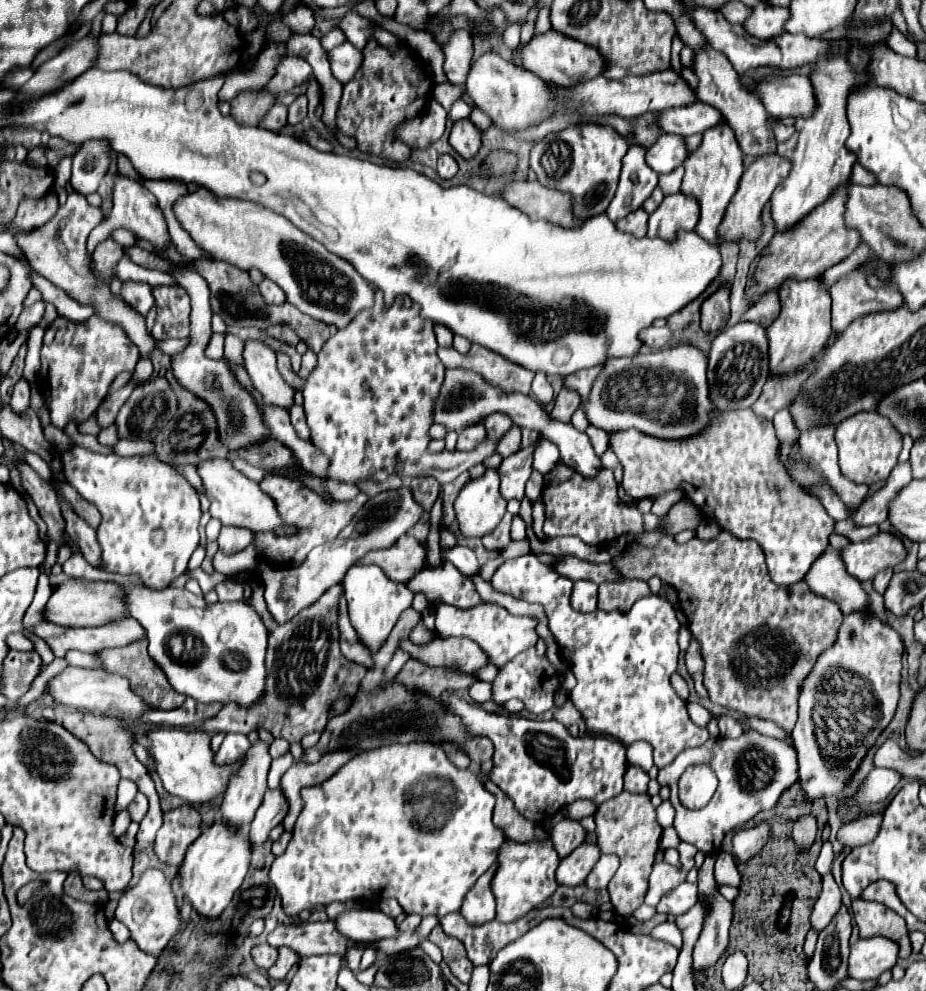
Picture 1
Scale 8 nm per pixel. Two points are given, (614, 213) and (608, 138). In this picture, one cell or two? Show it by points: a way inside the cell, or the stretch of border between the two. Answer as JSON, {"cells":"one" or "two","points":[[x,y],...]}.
{"cells":"two","points":[[606,212],[618,188],[622,170],[622,159],[628,152],[629,144]]}

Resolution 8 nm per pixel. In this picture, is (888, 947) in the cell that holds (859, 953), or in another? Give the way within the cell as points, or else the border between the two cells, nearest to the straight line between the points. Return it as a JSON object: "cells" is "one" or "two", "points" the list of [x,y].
{"cells":"one","points":[[873,947]]}

